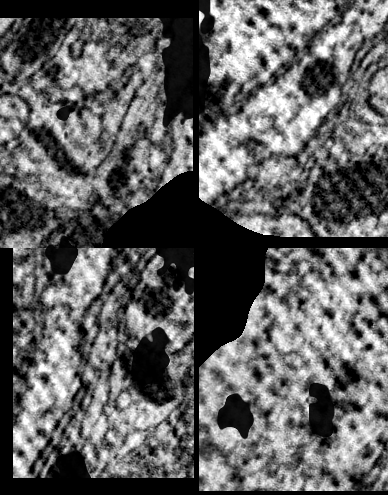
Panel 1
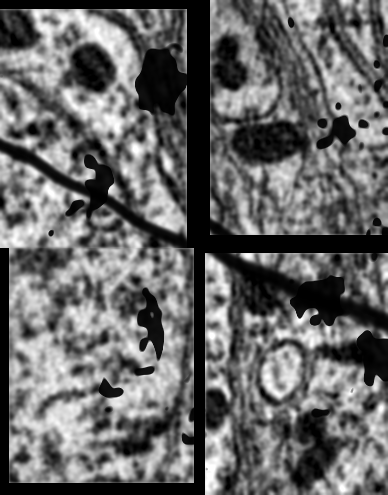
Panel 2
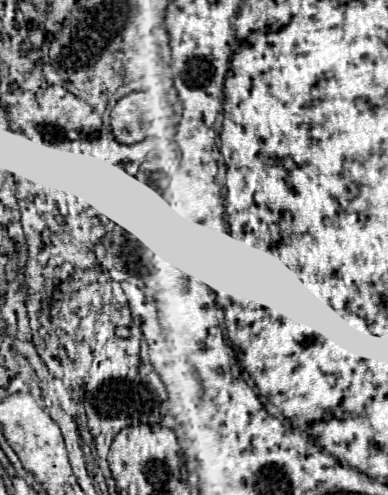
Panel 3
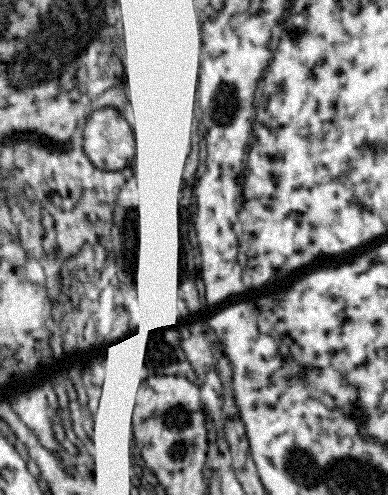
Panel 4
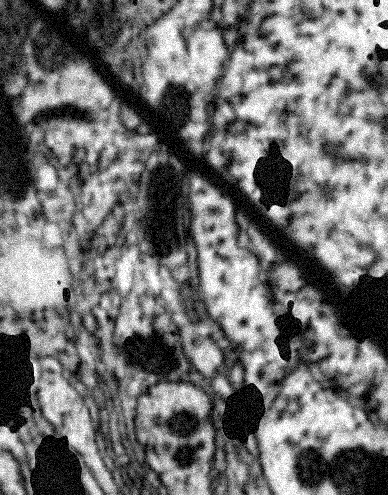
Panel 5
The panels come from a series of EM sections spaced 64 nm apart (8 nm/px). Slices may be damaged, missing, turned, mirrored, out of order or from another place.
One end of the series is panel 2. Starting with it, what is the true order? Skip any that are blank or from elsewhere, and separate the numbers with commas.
2, 3, 1, 4, 5

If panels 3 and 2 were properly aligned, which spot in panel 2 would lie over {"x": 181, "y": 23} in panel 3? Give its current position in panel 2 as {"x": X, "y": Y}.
{"x": 222, "y": 463}

